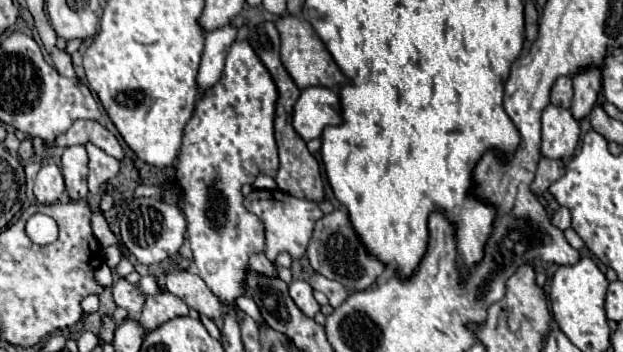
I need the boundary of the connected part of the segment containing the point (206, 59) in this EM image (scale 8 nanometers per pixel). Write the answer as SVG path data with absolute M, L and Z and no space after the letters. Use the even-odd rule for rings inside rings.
M233 23L205 33L205 51L197 75L199 93L205 93L213 83L217 83L223 71L225 55L229 53L229 47L233 45L235 37L237 37L237 27Z

